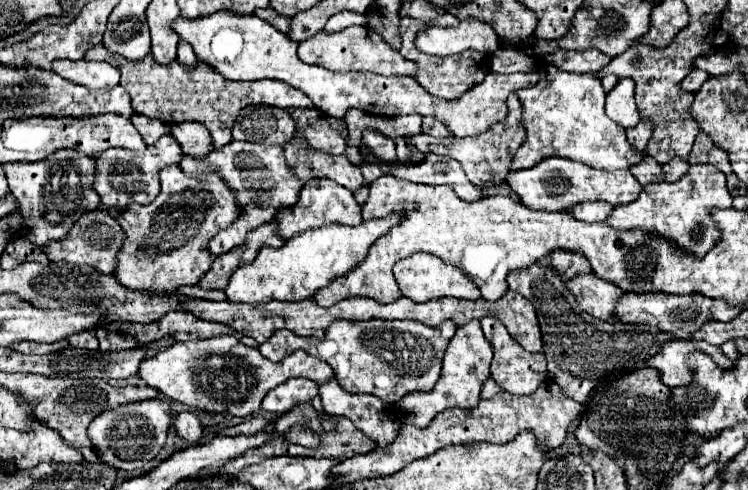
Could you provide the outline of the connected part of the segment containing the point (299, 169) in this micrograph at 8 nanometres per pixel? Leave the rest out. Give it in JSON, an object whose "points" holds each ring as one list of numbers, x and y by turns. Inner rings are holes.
{"points":[[294,139,284,149,286,163,292,167,292,171,298,175,298,179,310,179,310,177,326,177,336,181,338,185,350,189,356,193,360,187,368,185,360,173,360,167,352,165,344,155,334,157,324,151,316,151,306,145,306,141]]}

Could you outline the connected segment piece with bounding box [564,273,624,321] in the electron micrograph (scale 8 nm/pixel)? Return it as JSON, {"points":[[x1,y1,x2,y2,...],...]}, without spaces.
{"points":[[594,273,576,275,572,279,566,279,564,285,588,315,602,321,612,317,612,307,616,305,616,299,620,299,620,295,624,293,620,291,620,287,598,279]]}

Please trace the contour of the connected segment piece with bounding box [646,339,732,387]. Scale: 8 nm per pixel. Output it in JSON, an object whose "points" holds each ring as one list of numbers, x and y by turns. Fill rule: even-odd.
{"points":[[688,339,688,341,668,341,662,345,658,355,650,357,646,365,658,369,660,379,668,387,682,387,690,383,690,371,686,365,686,359,692,351,704,351,714,359,714,363,722,369,732,367,732,361,720,351,720,347,714,347,704,341]]}

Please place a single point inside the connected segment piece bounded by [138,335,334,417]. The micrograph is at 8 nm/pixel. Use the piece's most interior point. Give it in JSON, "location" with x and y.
{"location":[220,375]}

